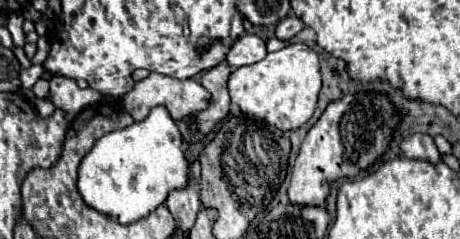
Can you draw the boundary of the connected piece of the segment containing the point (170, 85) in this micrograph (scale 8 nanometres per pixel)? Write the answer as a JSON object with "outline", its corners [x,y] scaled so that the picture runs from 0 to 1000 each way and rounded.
{"outline":[[[328,305],[320,331],[298,339],[289,356],[289,372],[280,389],[272,389],[267,406],[259,406],[259,414],[224,406],[224,414],[228,423],[254,423],[267,448],[267,464],[276,464],[293,506],[311,506],[320,490],[320,473],[341,439],[363,448],[376,506],[389,506],[389,498],[398,498],[398,490],[407,490],[415,473],[441,464],[450,448],[450,431],[454,431],[454,389],[424,331],[380,331],[380,322],[359,322],[350,305]]]}

